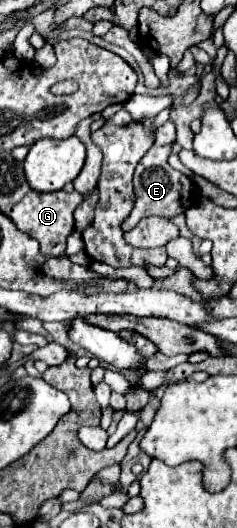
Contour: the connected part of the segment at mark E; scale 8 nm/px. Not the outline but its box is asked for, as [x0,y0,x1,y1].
[122,144,202,232]

